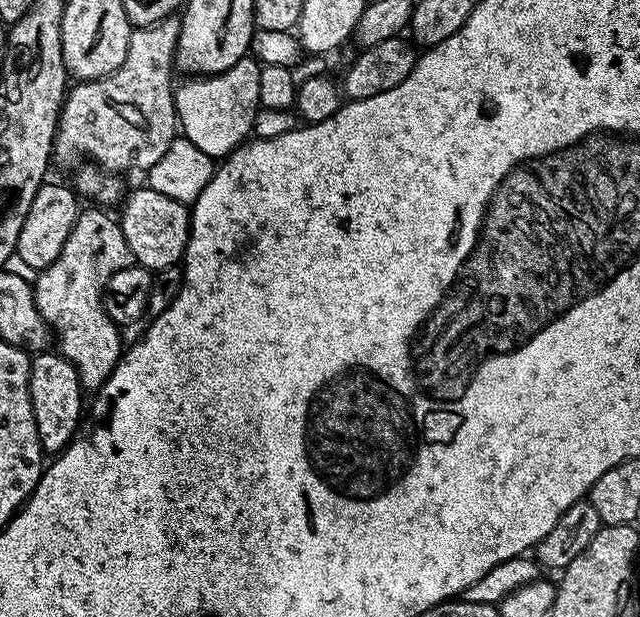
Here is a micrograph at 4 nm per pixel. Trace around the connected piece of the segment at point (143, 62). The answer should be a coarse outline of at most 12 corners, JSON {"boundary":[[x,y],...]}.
{"boundary":[[181,22],[134,27],[128,57],[67,90],[52,155],[145,172],[179,126]]}

